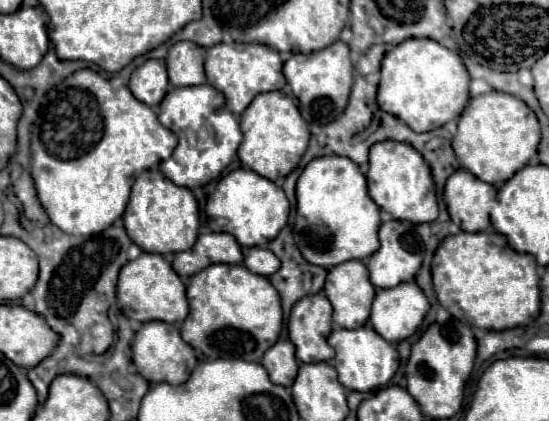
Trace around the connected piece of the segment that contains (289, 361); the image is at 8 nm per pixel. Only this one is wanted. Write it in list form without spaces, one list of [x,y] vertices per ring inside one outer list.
[[[276,342],[272,348],[266,350],[262,356],[262,366],[268,370],[268,376],[274,384],[290,388],[294,384],[294,378],[298,374],[298,360],[294,356],[294,344],[292,342]]]

